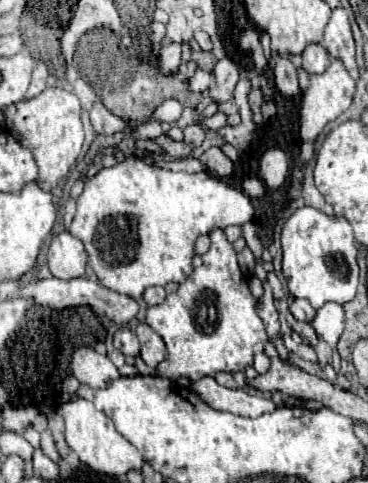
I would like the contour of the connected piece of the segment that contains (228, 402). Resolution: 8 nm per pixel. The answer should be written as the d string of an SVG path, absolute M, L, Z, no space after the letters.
M204 376L204 378L196 380L196 382L190 382L190 388L204 402L208 402L212 408L232 412L232 414L238 414L238 416L246 416L246 418L256 418L260 414L272 412L272 410L282 406L300 406L302 404L296 398L288 398L286 404L274 404L272 400L248 394L246 390L224 388L210 376Z

